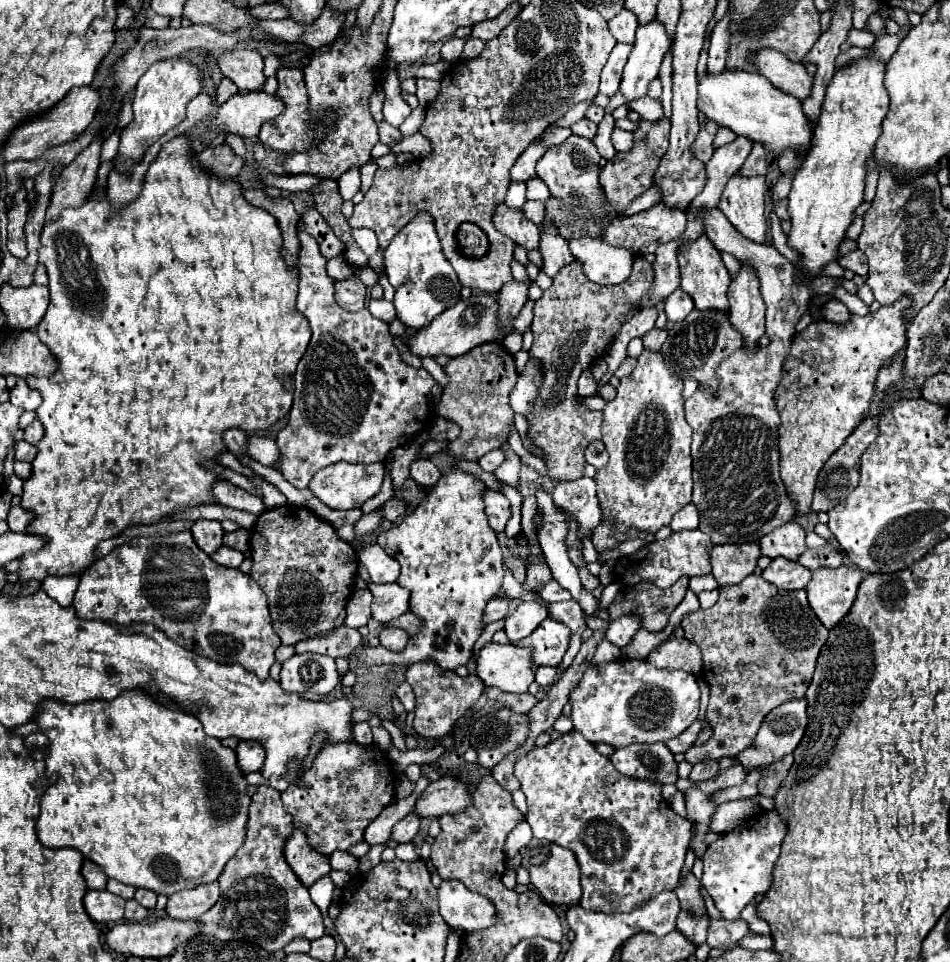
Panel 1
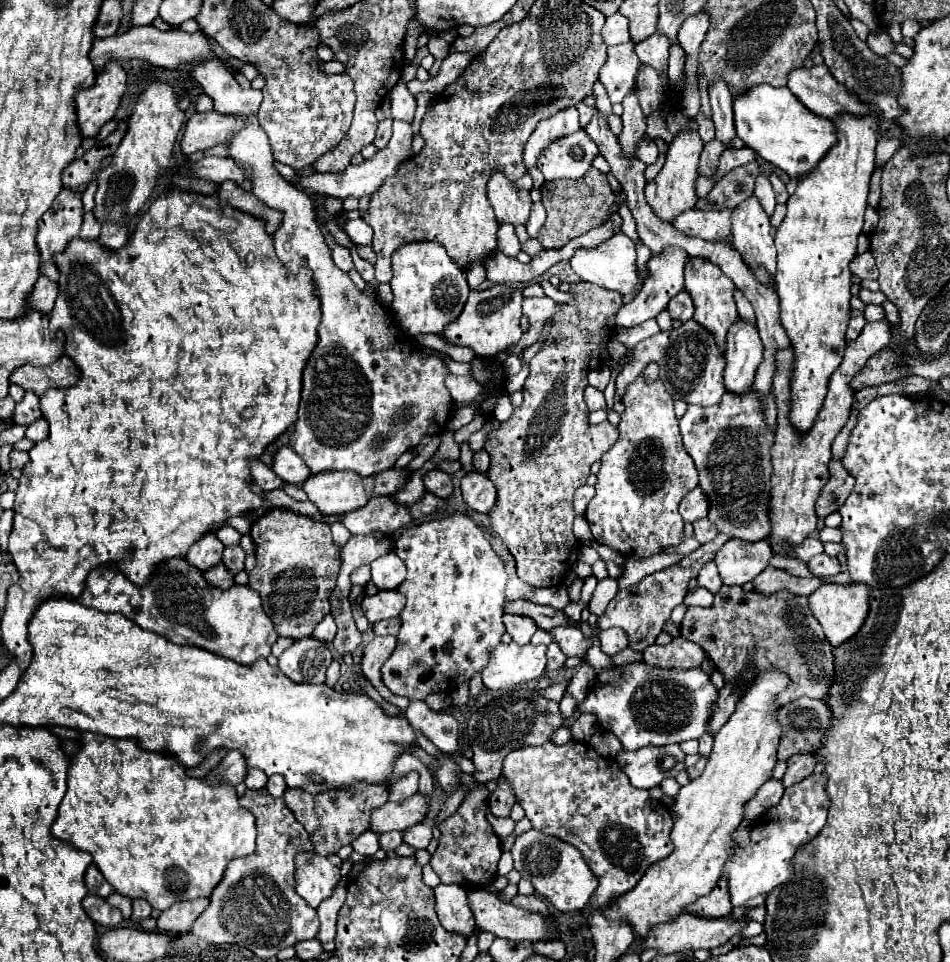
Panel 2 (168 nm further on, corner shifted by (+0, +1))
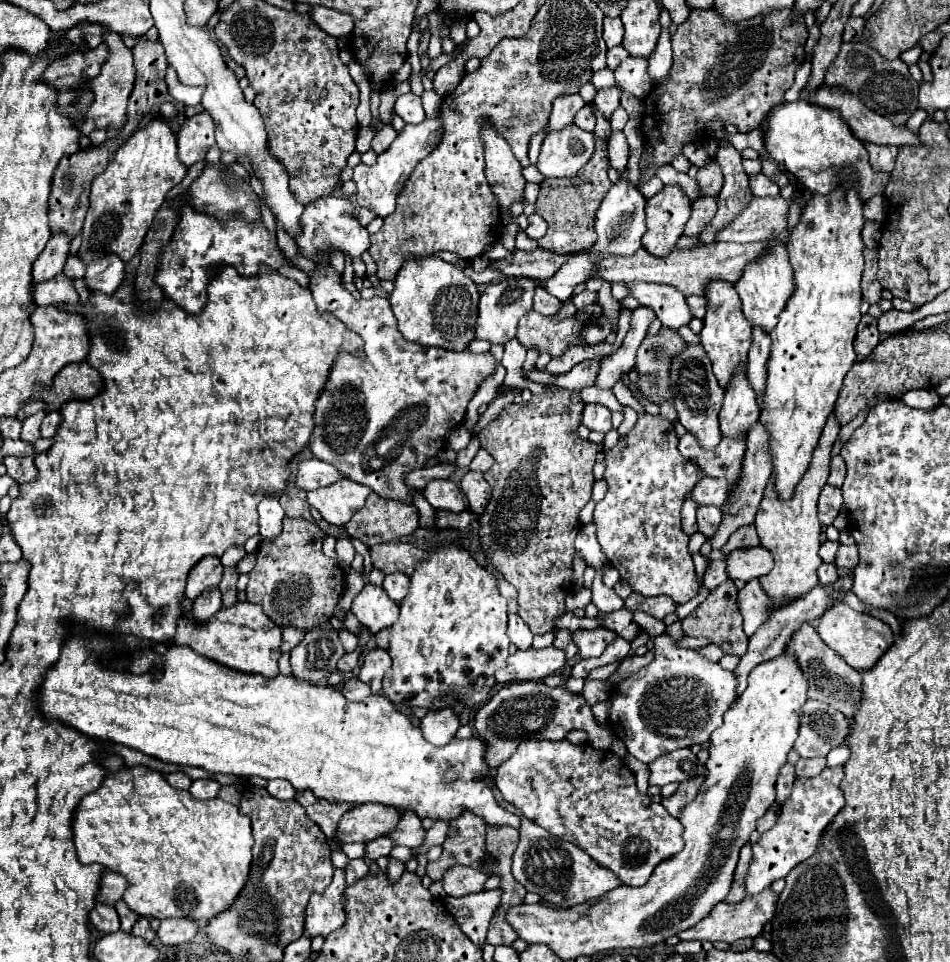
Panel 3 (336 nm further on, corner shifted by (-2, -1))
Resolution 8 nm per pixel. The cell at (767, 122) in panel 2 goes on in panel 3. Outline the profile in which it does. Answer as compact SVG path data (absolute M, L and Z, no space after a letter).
M809 101L781 103L769 113L769 119L763 123L763 127L769 157L781 163L813 193L829 195L833 189L837 189L843 183L839 179L839 171L843 167L851 167L853 171L857 171L857 175L849 175L847 183L849 187L855 187L859 191L863 203L869 201L873 195L883 195L891 179L891 173L879 173L871 167L865 143L851 133L841 113L833 109L819 107Z

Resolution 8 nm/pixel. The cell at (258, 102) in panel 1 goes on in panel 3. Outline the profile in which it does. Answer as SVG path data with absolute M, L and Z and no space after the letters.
M199 113L195 117L185 119L177 133L179 161L185 167L191 167L193 163L205 159L205 153L211 145L215 145L213 119L207 113Z

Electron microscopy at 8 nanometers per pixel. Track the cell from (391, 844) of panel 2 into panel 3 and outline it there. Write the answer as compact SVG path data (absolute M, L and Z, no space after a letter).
M377 837L377 839L369 841L369 843L365 843L365 857L377 861L379 857L389 855L391 849L393 849L393 841L389 837Z

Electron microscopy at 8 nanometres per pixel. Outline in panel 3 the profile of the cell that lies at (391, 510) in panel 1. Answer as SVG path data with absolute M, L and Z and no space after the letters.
M465 509L463 513L437 511L435 525L441 527L441 529L467 529L475 519L477 519L477 515L473 511L469 511L469 509Z

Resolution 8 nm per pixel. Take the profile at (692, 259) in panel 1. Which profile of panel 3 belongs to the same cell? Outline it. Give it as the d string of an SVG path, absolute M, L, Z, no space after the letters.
M725 281L709 283L705 297L709 299L709 305L707 305L707 315L703 319L705 325L701 331L701 343L707 357L713 363L713 373L719 385L725 389L729 381L733 379L733 375L743 371L741 367L747 365L747 351L751 347L753 327L749 327L749 321L745 319L745 315L741 315L741 301L739 301L737 291L733 291L731 283L725 283Z

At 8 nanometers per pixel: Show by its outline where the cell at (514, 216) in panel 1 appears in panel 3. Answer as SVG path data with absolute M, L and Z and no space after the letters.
M491 123L483 125L481 139L485 145L487 181L497 195L501 209L507 211L515 201L523 201L525 179L521 175L521 163L513 155L509 143Z

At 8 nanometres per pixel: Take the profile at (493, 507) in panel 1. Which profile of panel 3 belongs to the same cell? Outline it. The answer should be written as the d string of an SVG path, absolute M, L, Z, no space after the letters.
M469 471L461 479L461 489L467 495L469 509L473 513L481 515L485 509L485 503L489 501L489 483L483 479L483 473L481 471Z

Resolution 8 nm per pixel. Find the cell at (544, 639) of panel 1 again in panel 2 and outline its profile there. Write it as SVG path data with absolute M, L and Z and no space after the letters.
M553 627L551 629L551 635L553 639L559 643L561 651L567 655L567 657L583 657L587 653L587 649L591 647L591 639L585 639L581 629L577 627Z

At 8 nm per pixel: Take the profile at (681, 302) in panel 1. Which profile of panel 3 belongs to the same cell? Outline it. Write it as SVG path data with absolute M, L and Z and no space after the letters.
M691 295L691 297L687 297L687 303L689 303L689 309L693 311L695 317L699 317L699 319L705 317L705 313L707 313L707 299L705 297Z

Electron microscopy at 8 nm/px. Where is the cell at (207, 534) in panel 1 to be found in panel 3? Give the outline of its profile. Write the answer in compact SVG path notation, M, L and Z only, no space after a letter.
M203 559L201 563L197 563L197 567L193 567L193 571L189 571L185 597L193 601L203 591L217 587L221 581L221 575L223 575L223 565L219 559Z

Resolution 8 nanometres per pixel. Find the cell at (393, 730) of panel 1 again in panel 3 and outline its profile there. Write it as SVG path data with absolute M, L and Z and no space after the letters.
M405 811L399 819L395 831L391 831L387 837L393 839L395 845L405 845L409 849L417 849L423 843L425 829L421 827L421 819L413 811Z

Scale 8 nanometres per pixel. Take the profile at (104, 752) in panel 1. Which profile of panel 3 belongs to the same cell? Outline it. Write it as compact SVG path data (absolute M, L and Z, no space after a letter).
M141 765L105 777L101 789L81 799L73 817L73 835L79 863L99 863L129 879L123 901L131 911L147 919L193 919L199 925L209 923L237 901L249 879L251 849L255 843L251 821L241 817L239 807L219 799L193 801L187 791L171 787L161 773Z

